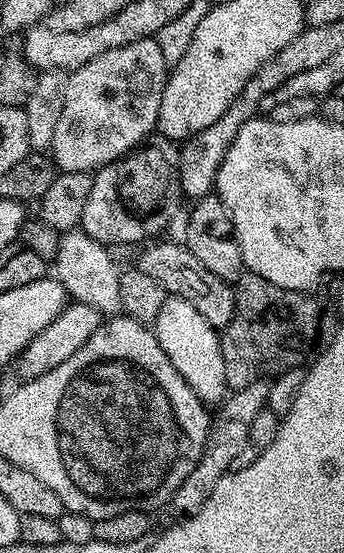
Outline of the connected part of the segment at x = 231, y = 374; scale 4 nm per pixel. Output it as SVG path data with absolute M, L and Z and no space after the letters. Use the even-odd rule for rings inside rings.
M244 272L234 283L235 315L222 331L225 380L232 391L249 384L271 380L282 374L281 367L295 362L307 348L318 321L316 295L302 290L277 288L256 274Z

